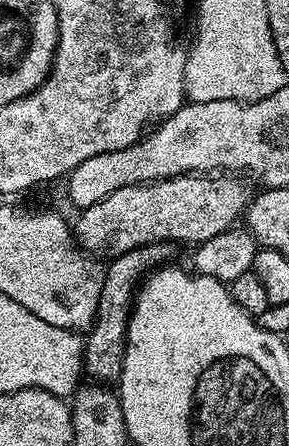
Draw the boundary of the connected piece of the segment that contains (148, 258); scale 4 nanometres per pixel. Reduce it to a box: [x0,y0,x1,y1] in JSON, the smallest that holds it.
[83,241,176,385]

